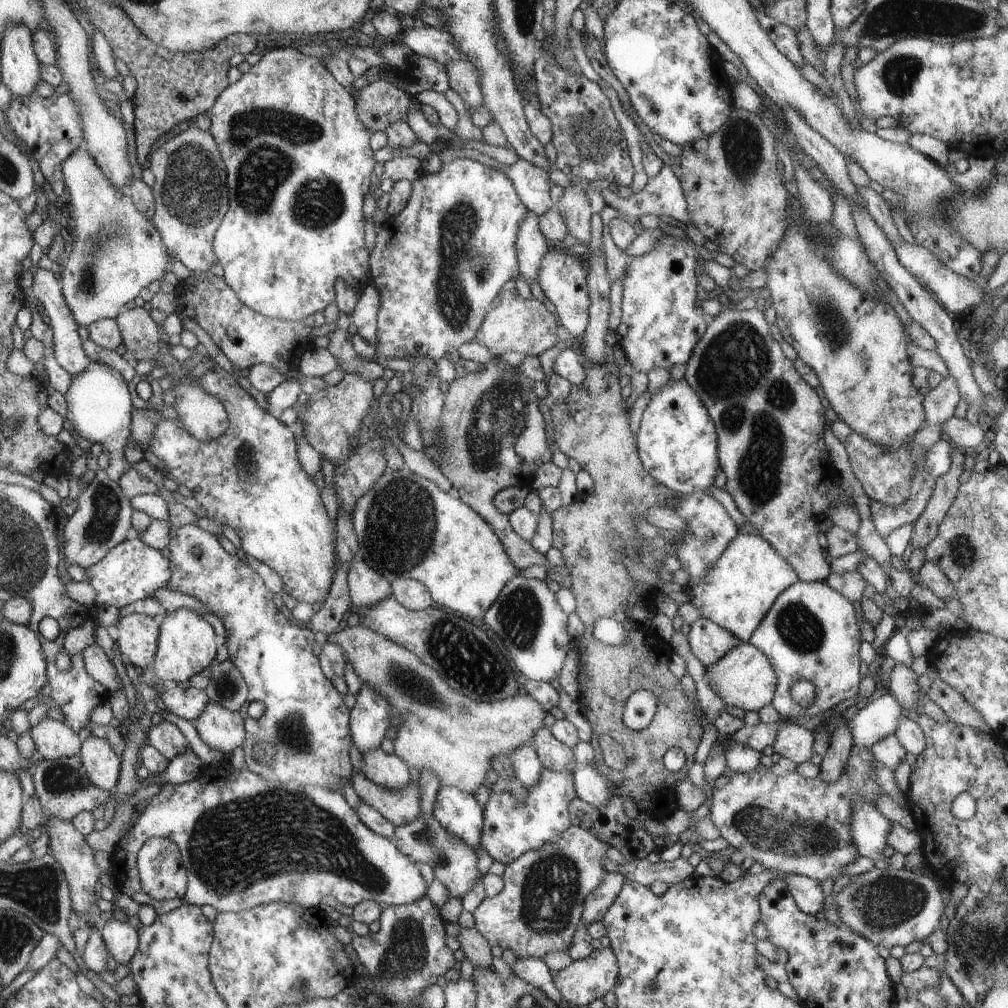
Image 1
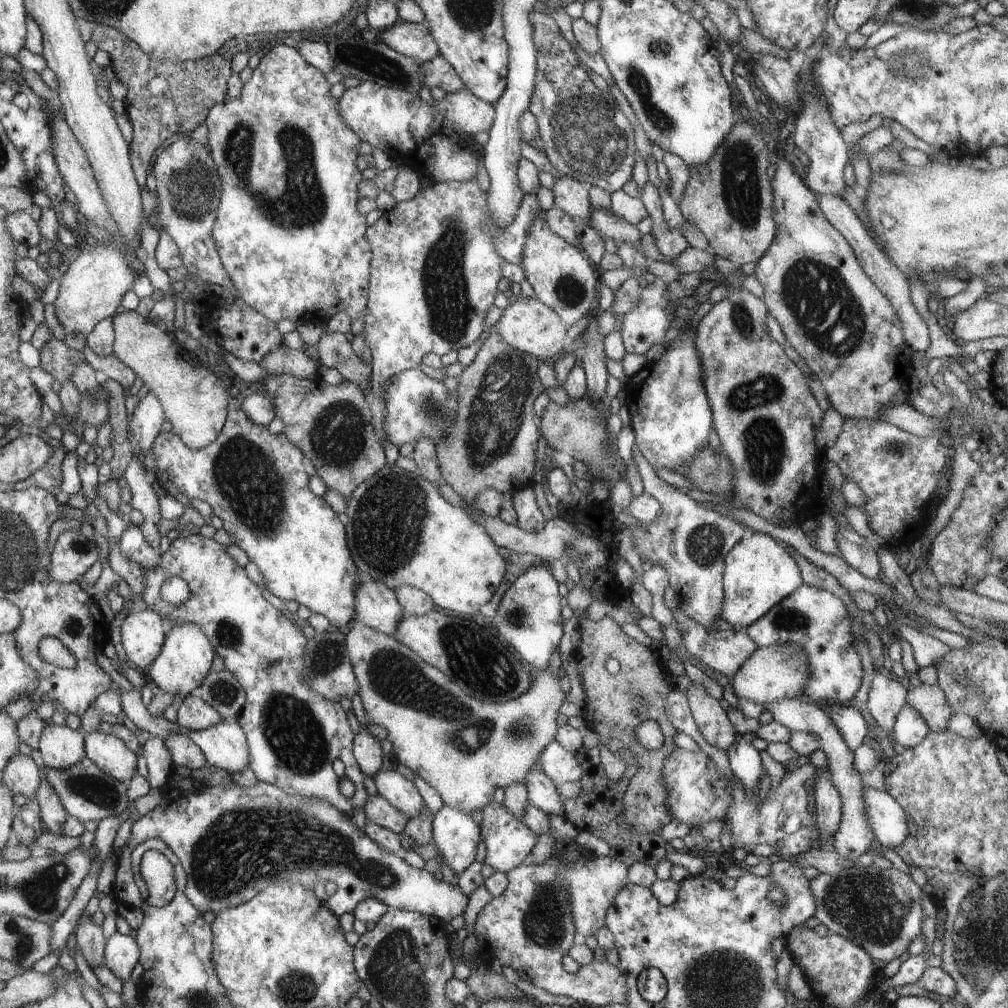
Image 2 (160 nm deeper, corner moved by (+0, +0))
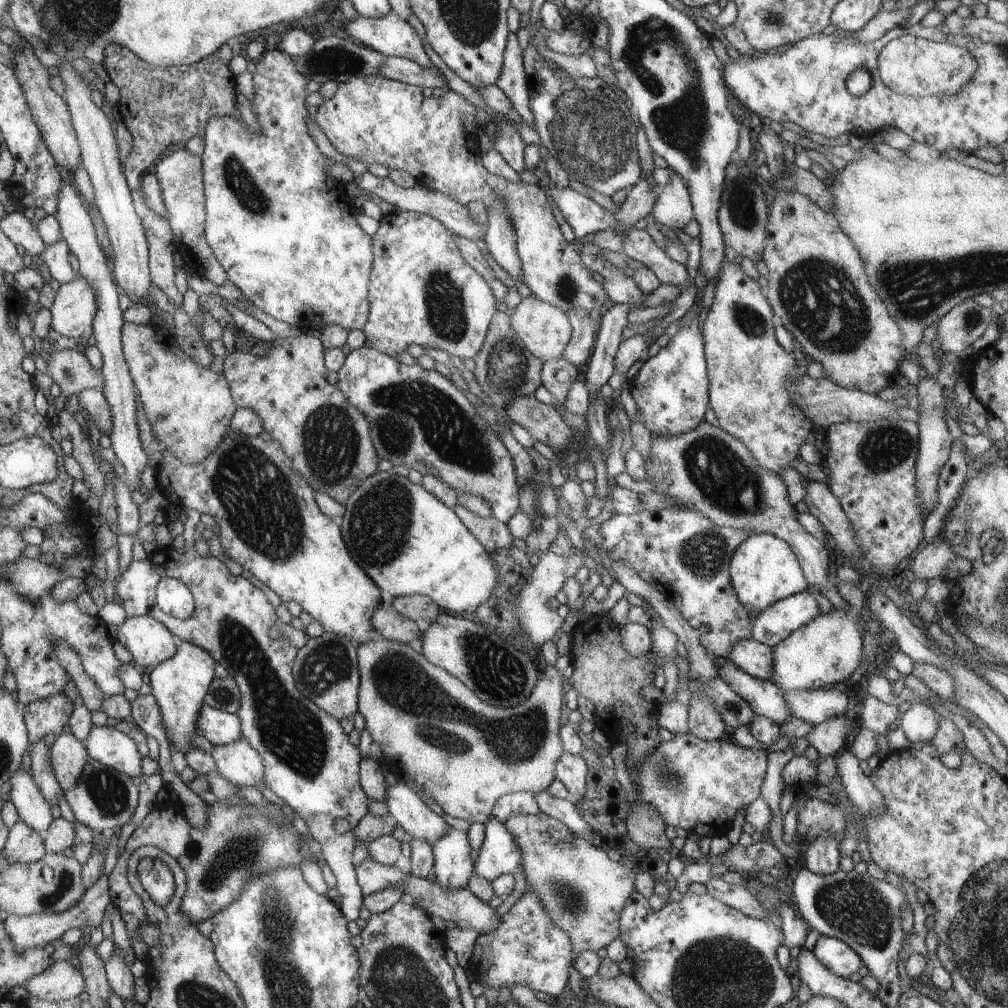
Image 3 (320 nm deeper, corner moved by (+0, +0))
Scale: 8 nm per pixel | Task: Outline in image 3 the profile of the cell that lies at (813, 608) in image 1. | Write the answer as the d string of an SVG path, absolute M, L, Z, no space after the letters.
M808 590L779 600L753 620L753 639L771 647L776 646L820 612L816 598Z

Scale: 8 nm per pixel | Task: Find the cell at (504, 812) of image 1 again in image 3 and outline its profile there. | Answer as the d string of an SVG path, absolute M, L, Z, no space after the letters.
M491 817L485 823L485 838L478 853L474 854L474 874L492 882L504 873L514 873L520 869L521 852L515 838L508 832L505 823Z

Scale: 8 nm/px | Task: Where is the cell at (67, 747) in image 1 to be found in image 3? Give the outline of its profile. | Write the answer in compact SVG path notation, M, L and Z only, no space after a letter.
M62 733L51 738L51 763L53 773L65 793L78 785L79 778L92 758L87 753L86 743L72 733Z

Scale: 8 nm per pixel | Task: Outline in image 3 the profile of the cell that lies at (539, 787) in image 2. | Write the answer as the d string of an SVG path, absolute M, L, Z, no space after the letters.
M546 791L535 793L540 812L558 819L568 827L578 838L591 841L593 830L581 812L570 800L552 797Z

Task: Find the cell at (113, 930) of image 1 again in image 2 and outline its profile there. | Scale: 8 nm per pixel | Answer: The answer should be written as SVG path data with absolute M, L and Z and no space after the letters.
M119 932L105 942L105 962L108 970L122 982L130 980L132 969L139 962L139 943L130 935Z

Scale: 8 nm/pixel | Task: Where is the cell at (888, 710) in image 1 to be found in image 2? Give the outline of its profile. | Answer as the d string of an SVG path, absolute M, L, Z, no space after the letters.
M842 705L819 706L830 717L838 732L842 735L846 746L854 752L869 732L866 719L856 707Z

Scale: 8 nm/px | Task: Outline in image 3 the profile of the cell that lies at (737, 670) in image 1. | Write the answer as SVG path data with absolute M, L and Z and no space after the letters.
M834 607L830 612L818 613L808 624L793 630L782 642L773 646L773 680L772 682L786 692L789 690L817 689L828 684L839 683L841 686L860 668L863 654L863 626L859 619L866 616L864 610L851 608L851 613Z

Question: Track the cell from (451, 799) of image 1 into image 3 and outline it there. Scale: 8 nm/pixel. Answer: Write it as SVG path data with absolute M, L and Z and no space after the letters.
M454 827L439 841L433 844L433 871L436 874L436 883L448 891L468 889L467 884L474 875L474 850L468 843L467 832L463 832Z

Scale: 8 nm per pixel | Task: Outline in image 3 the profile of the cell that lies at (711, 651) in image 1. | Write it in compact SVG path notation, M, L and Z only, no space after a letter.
M750 639L733 646L727 655L746 674L763 681L773 680L773 647Z

